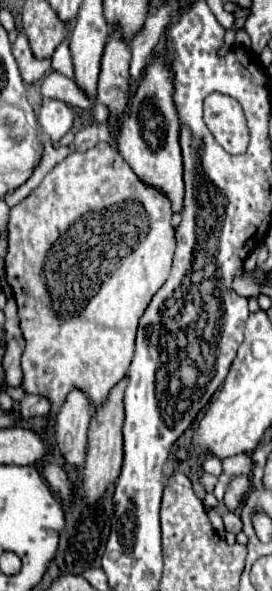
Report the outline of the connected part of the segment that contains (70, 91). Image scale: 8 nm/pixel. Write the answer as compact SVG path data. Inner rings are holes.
M51 71L49 75L43 77L39 93L43 99L59 99L59 101L65 101L65 103L69 103L73 107L81 107L81 109L91 107L91 99L75 85L75 81L67 79L61 73L55 73L55 71Z

